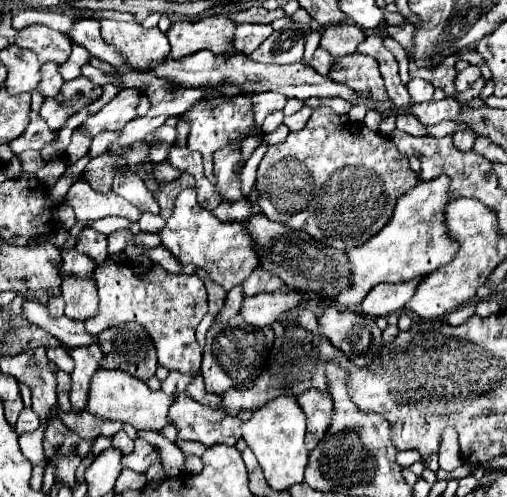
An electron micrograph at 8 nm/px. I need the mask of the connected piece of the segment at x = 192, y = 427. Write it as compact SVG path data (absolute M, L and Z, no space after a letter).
M181 393L171 405L169 415L179 431L179 439L199 441L205 447L213 447L213 445L237 445L237 441L241 439L241 425L249 419L251 411L231 417L223 411L219 413L219 409L201 405L189 399L185 393Z

